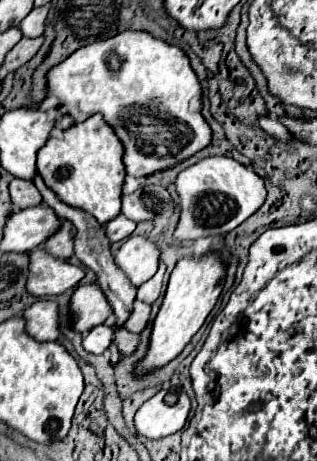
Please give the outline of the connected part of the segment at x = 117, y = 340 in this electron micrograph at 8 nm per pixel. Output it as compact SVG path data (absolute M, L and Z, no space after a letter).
M113 316L107 320L107 324L109 324L111 330L113 330L113 344L119 348L119 352L121 352L123 356L131 354L131 352L135 350L137 342L139 342L139 336L137 336L137 334L131 334L131 332L127 332L127 330L123 330L123 328L119 328L119 326L115 324L115 320L113 320Z

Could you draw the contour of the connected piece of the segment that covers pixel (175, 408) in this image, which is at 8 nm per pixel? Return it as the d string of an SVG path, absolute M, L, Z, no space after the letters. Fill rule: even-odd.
M163 388L137 410L135 430L139 436L149 440L159 440L179 432L185 426L191 400L183 390L177 392L175 404L167 404L165 396L167 396L167 390Z

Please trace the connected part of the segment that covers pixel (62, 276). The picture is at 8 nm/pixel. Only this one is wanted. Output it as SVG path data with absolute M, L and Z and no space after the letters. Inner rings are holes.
M41 248L29 252L29 276L25 288L33 296L57 296L65 290L75 290L77 282L85 276L81 266L73 266L47 254Z

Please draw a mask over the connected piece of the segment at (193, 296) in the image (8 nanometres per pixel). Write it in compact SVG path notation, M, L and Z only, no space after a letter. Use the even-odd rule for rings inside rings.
M205 254L201 260L181 258L177 262L175 270L171 272L165 296L163 296L163 304L153 322L147 354L135 364L133 376L137 376L137 378L147 376L147 374L163 368L165 364L169 364L173 358L177 358L183 352L187 342L205 324L205 318L213 310L213 306L221 294L223 280L225 280L225 266L217 254Z

